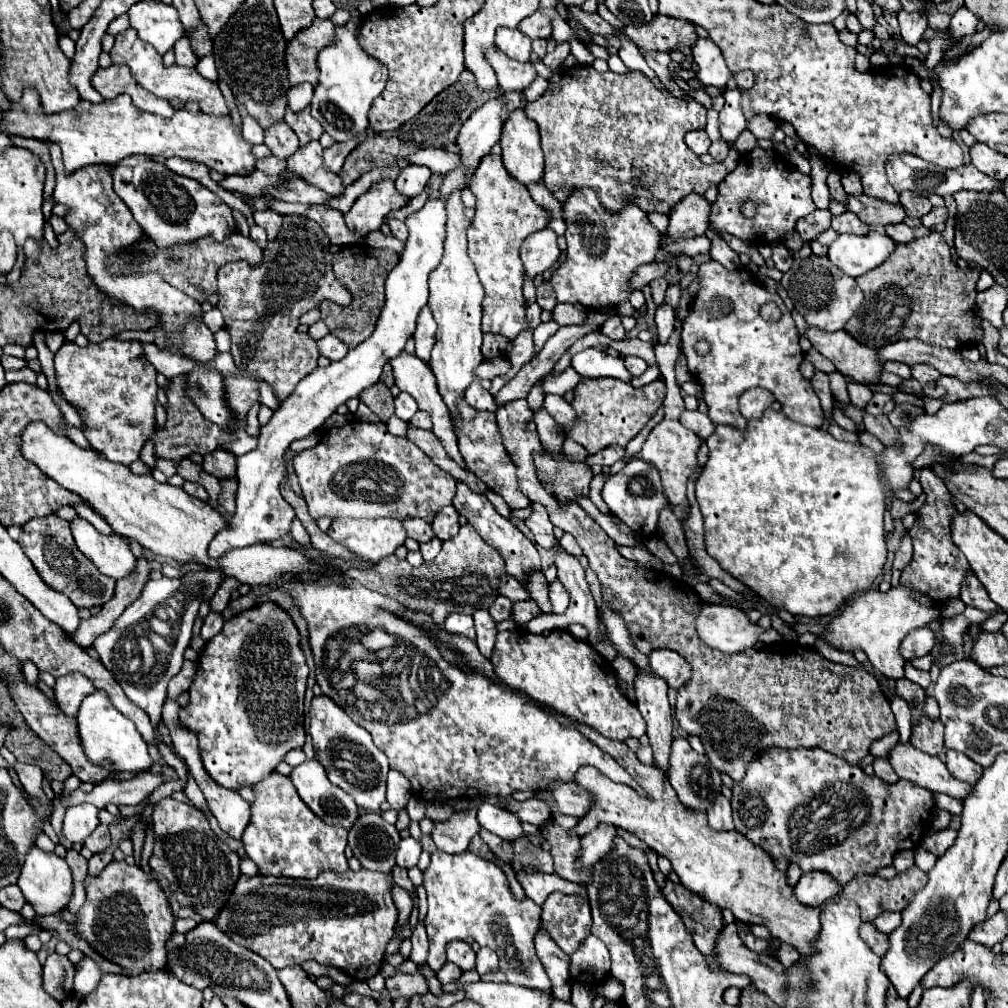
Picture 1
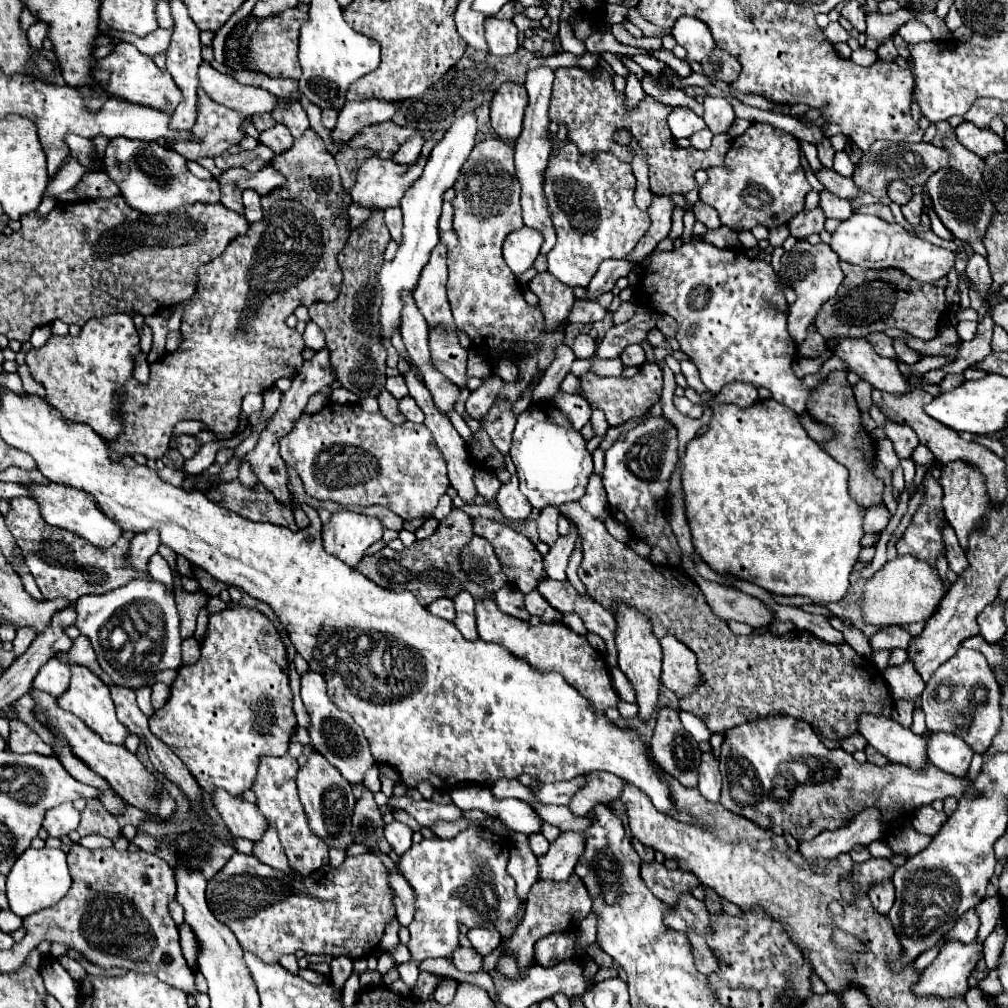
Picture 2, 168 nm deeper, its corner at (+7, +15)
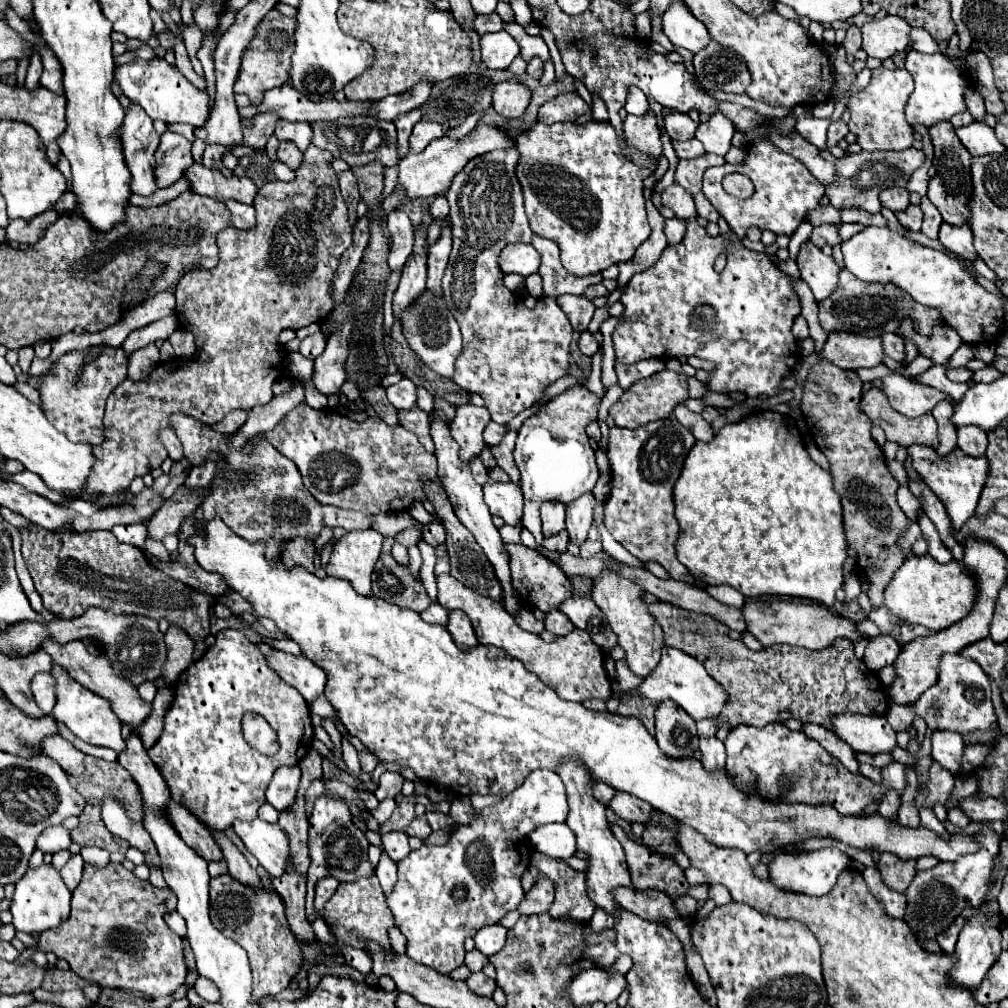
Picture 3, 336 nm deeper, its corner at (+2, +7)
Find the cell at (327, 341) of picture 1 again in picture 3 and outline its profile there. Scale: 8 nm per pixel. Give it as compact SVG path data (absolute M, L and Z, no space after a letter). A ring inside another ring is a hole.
M316 333L316 335L310 335L306 337L302 343L300 343L300 353L308 359L316 359L326 347L326 335L324 333Z

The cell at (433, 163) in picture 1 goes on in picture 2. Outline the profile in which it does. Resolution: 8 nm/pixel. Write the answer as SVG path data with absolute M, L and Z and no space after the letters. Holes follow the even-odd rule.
M385 121L379 125L369 125L369 129L361 129L351 141L347 141L343 147L367 147L373 151L375 157L391 159L401 143L415 133L421 133L425 139L432 136L431 131L421 131L409 126L395 125L393 121Z

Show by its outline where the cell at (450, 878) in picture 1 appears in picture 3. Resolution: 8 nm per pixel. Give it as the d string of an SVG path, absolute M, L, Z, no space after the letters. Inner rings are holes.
M548 769L534 771L534 773L530 773L530 777L526 777L526 781L520 785L520 789L516 789L514 793L508 793L502 803L496 803L496 805L492 805L492 807L486 807L486 809L478 811L478 815L480 815L480 817L478 817L476 821L472 821L470 825L460 825L458 829L454 829L452 835L450 835L450 841L448 841L446 845L442 845L442 847L422 845L418 851L410 851L410 855L408 855L404 861L398 863L398 883L396 883L394 891L392 891L392 895L388 897L388 907L390 907L392 913L394 913L396 927L398 927L398 929L406 935L406 939L408 939L406 955L408 955L412 961L416 961L416 963L420 963L420 965L428 965L428 967L432 967L432 969L436 969L438 973L444 973L444 975L448 975L452 969L456 969L456 967L460 967L460 965L464 963L466 952L463 943L466 937L474 937L474 935L476 935L482 927L486 927L486 925L496 925L496 923L500 923L500 919L502 919L508 911L514 911L514 909L522 903L524 891L522 891L522 887L520 887L520 877L522 877L522 873L528 869L528 865L530 865L530 855L528 855L528 853L532 853L530 845L526 843L526 841L528 841L528 833L530 833L532 829L536 829L536 827L544 825L544 823L564 823L564 821L566 821L568 803L566 803L564 783L562 783L562 779L558 777L558 773L552 773L552 771L548 771Z

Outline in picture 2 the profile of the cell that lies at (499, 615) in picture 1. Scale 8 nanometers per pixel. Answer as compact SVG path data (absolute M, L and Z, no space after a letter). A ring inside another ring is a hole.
M505 585L495 593L495 597L497 597L497 605L503 613L517 617L517 619L523 619L523 621L529 621L531 615L527 613L527 609L523 609L523 595L519 593L519 589Z

